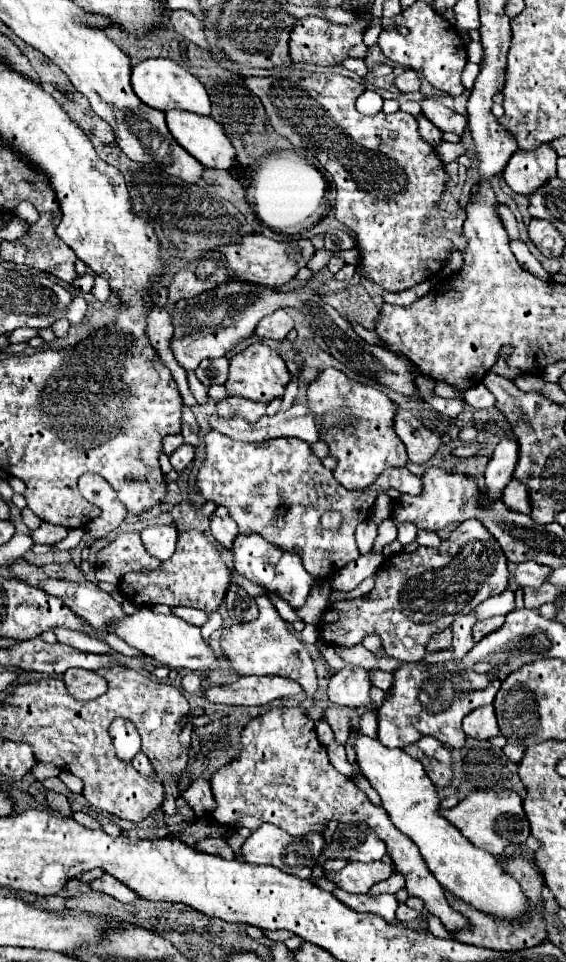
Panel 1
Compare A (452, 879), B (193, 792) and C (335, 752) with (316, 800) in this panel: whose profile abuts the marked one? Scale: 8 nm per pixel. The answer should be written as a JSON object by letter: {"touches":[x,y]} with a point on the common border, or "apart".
{"A":{"touches":[415,846]},"B":{"touches":[213,798]},"C":{"touches":[334,766]}}

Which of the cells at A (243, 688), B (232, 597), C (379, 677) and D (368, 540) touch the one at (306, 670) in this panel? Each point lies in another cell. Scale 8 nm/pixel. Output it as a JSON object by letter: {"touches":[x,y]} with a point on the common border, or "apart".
{"A":{"touches":[277,676]},"B":{"touches":[250,621]},"C":"apart","D":"apart"}

